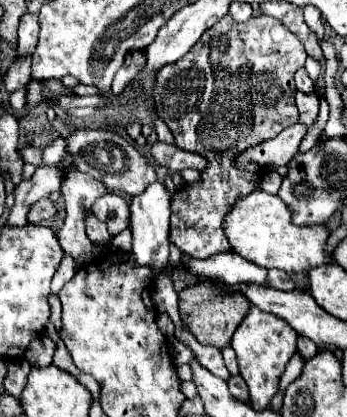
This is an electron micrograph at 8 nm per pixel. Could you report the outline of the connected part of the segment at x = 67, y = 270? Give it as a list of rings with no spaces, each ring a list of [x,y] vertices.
[[[64,255],[60,269],[56,271],[56,275],[54,275],[54,279],[52,279],[52,293],[58,295],[60,287],[62,287],[66,281],[70,281],[70,279],[74,277],[74,273],[76,273],[76,263],[74,263],[74,259],[72,259],[70,255]]]

